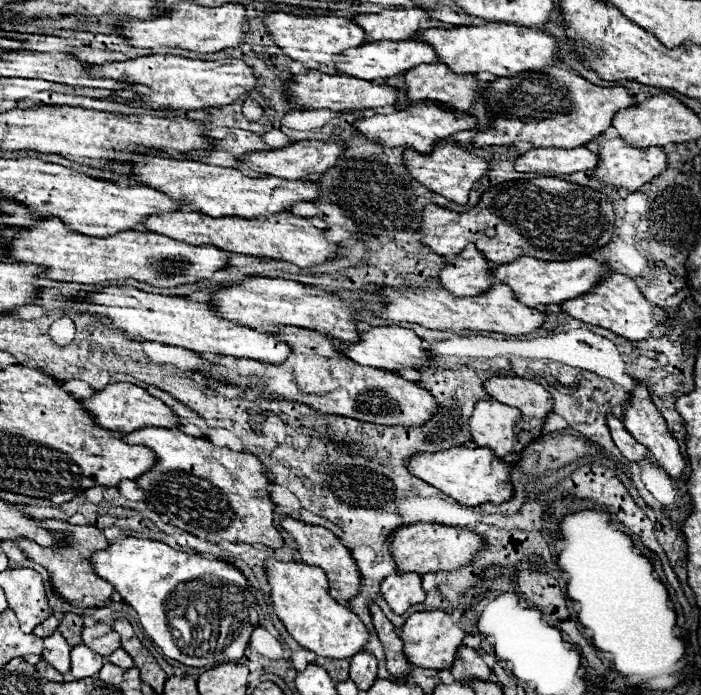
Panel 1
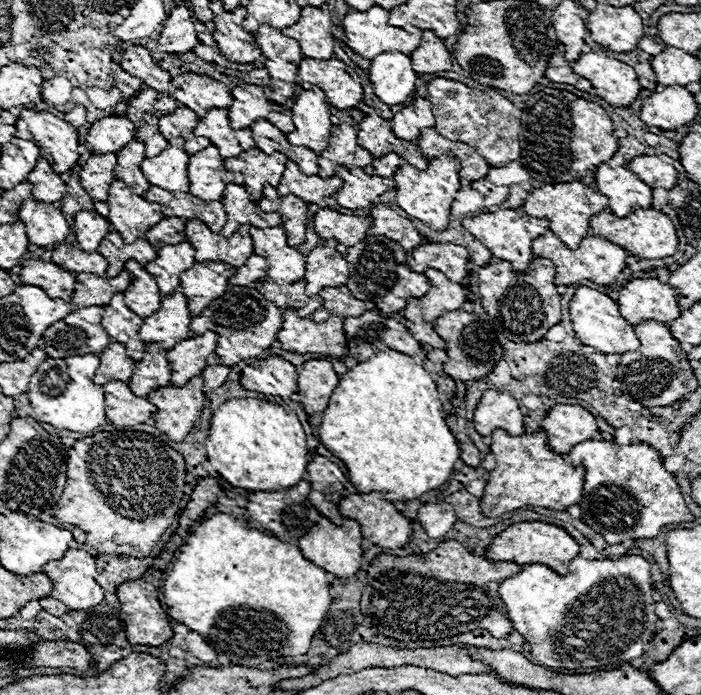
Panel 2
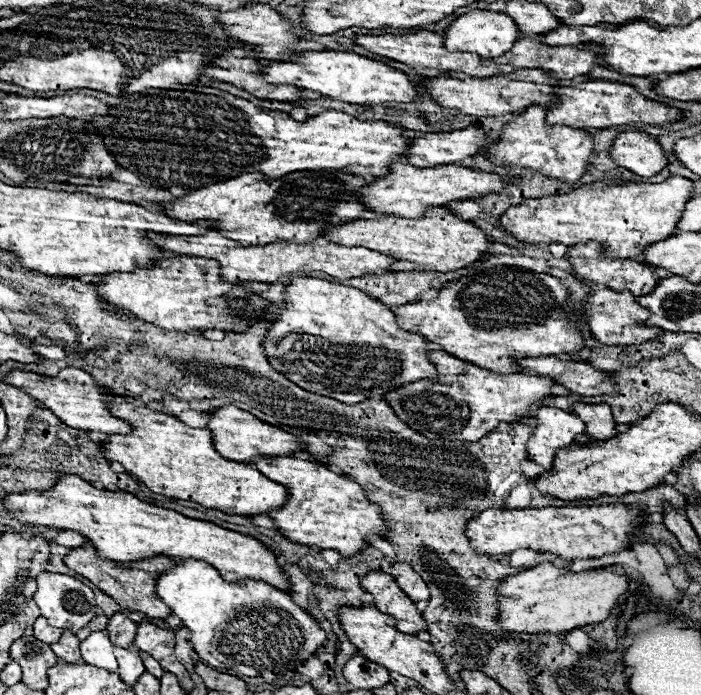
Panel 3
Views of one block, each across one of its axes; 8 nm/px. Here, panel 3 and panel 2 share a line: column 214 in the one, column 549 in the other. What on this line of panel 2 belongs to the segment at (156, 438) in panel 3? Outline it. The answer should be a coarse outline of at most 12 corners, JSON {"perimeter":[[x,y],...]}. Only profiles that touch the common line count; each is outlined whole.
{"perimeter":[[494,430],[482,516],[580,502],[584,470],[544,432]]}

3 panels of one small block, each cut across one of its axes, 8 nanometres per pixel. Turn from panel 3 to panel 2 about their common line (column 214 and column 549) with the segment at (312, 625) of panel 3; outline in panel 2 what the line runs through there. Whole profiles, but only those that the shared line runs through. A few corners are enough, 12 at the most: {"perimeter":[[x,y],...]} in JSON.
{"perimeter":[[650,564],[522,566],[500,584],[536,664],[604,668],[654,636]]}

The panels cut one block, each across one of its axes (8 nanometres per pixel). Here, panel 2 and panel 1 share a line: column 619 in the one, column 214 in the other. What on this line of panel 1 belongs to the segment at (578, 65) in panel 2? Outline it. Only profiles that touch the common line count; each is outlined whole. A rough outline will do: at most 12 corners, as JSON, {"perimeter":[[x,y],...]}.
{"perimeter":[[140,56],[96,64],[150,108],[234,104],[258,86],[240,58]]}

